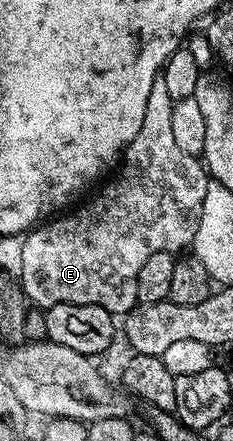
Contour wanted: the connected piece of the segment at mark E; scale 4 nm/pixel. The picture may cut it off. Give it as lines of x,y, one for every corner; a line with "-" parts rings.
160,78
154,80
152,94
148,94
148,106
144,106
140,134
136,134
121,153
117,171
97,189
99,192
87,204
79,203
69,214
55,215
25,233
20,283
31,305
45,310
57,304
95,304
112,314
131,312
137,303
134,288
140,266
157,252
178,254
193,245
204,206
208,173
199,157
186,154
176,146
171,129
174,103
164,82

